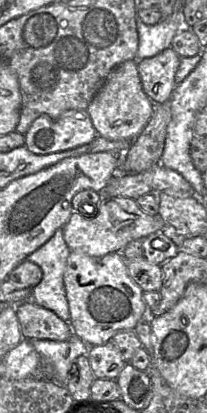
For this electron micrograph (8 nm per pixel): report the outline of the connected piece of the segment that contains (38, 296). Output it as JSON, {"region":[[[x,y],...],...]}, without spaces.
{"region":[[[58,229],[44,245],[26,258],[38,265],[43,273],[40,283],[31,289],[29,300],[54,312],[68,323],[70,311],[63,277],[70,252],[63,237],[63,230]]]}

